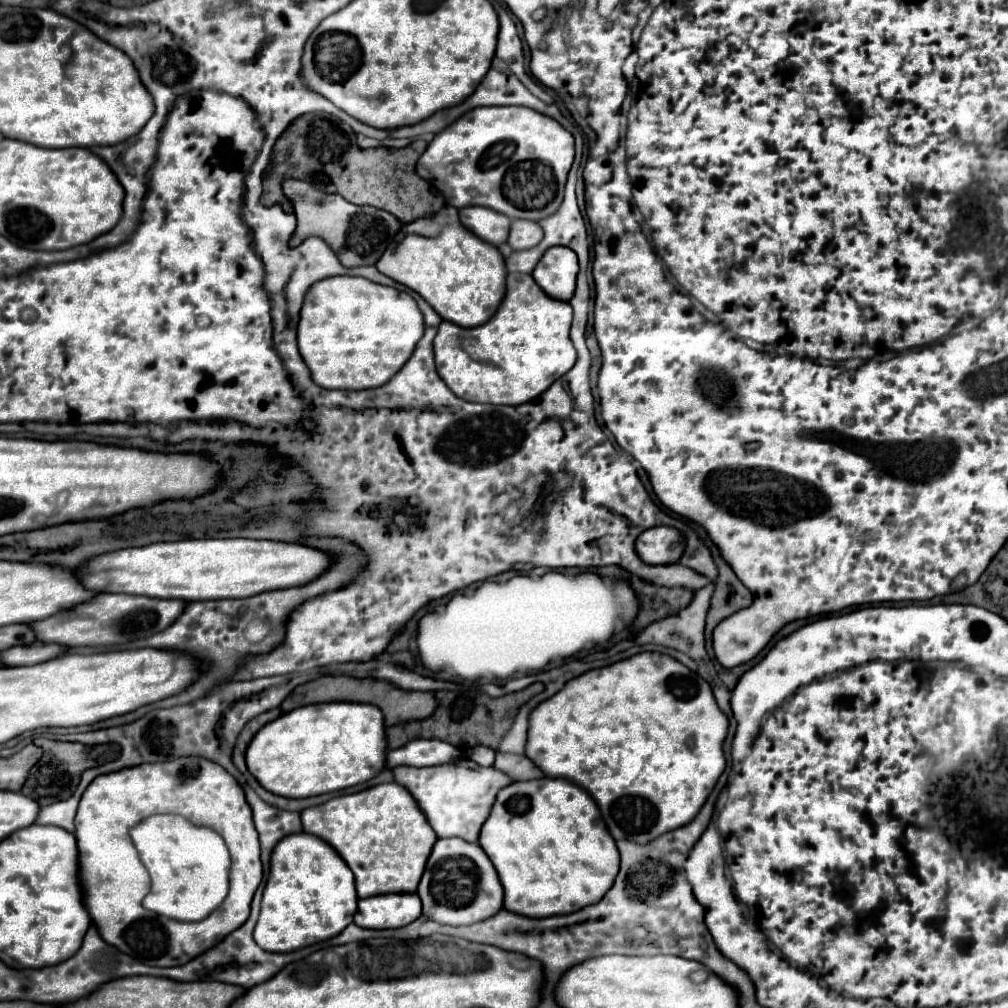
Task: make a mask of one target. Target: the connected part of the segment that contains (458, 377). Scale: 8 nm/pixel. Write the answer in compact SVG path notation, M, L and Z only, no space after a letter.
M510 273L506 297L496 315L474 329L442 321L434 339L436 369L454 395L472 403L522 405L542 395L576 363L570 341L572 307L548 299L532 275Z

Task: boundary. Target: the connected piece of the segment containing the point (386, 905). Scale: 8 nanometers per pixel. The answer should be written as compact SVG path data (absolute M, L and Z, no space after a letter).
M390 893L358 901L354 923L364 929L398 929L422 915L422 903L416 893Z

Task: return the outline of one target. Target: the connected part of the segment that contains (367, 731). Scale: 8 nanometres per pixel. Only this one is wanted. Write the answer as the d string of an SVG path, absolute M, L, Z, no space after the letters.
M318 703L298 707L264 725L246 749L246 767L266 791L304 799L376 777L384 769L384 749L384 725L376 707L364 703Z

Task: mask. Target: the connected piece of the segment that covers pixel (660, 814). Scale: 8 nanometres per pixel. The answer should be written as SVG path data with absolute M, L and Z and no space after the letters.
M638 653L630 659L618 661L614 665L602 667L602 669L592 669L588 673L582 673L582 675L570 679L562 691L558 691L550 699L542 701L540 705L536 705L528 715L526 757L532 759L532 763L536 763L536 767L540 767L544 771L544 775L564 777L564 779L576 783L578 787L584 787L584 791L588 791L594 797L594 801L598 803L602 819L614 839L628 839L628 841L646 845L650 841L654 841L656 837L660 837L668 831L674 831L676 827L688 825L698 815L706 797L710 795L710 791L714 789L718 777L722 775L722 771L726 767L726 759L724 759L724 751L722 751L726 731L728 731L728 719L718 709L714 695L710 691L710 685L698 673L690 671L686 665L678 663L676 659L672 659L664 653Z

